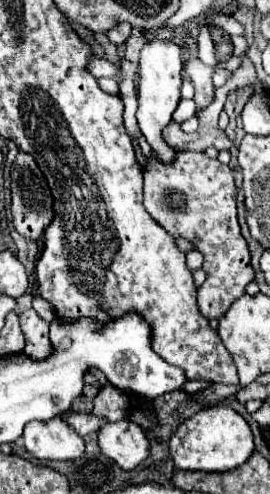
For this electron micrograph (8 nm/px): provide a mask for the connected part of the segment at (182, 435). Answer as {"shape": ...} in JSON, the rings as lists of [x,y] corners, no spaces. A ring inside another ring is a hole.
{"shape":[[[214,405],[200,409],[186,421],[178,425],[178,429],[170,437],[170,457],[174,459],[176,469],[184,471],[230,471],[248,461],[254,451],[254,439],[250,425],[246,419],[226,405]]]}

